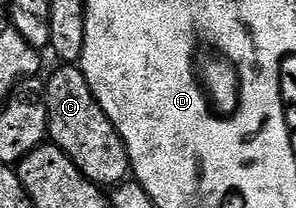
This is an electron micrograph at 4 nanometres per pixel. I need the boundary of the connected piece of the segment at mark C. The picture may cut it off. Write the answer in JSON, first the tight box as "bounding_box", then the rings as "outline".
{"bounding_box":[44,63,131,187],"outline":[[[66,63],[58,69],[49,78],[44,81],[44,92],[46,94],[46,110],[48,111],[48,137],[76,167],[92,183],[100,187],[113,187],[120,184],[121,181],[127,180],[131,176],[130,156],[126,150],[126,144],[123,143],[122,137],[116,131],[112,119],[100,107],[96,95],[92,95],[92,87],[88,87],[88,79],[82,74],[81,68],[74,63]]]}

